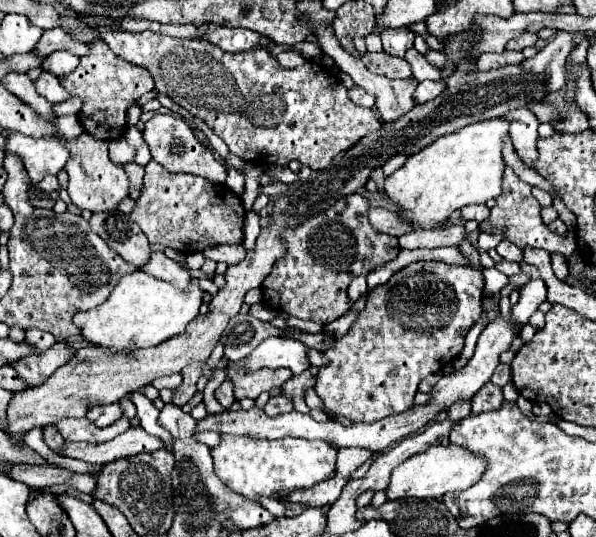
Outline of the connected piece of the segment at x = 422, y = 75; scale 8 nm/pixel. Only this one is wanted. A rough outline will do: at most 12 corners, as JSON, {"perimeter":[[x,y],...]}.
{"perimeter":[[416,48],[404,60],[416,80],[440,80],[440,70],[428,64]]}

